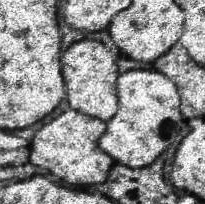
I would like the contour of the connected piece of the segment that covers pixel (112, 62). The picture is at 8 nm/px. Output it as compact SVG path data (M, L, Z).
M83 38L73 42L63 54L63 74L67 84L67 96L71 108L85 112L89 116L109 120L117 112L117 88L115 82L119 78L117 58L111 48L99 40Z

